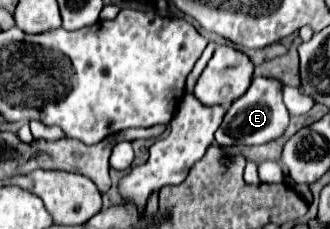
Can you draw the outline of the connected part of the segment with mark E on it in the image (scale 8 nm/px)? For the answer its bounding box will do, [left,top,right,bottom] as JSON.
[215,76,289,146]

